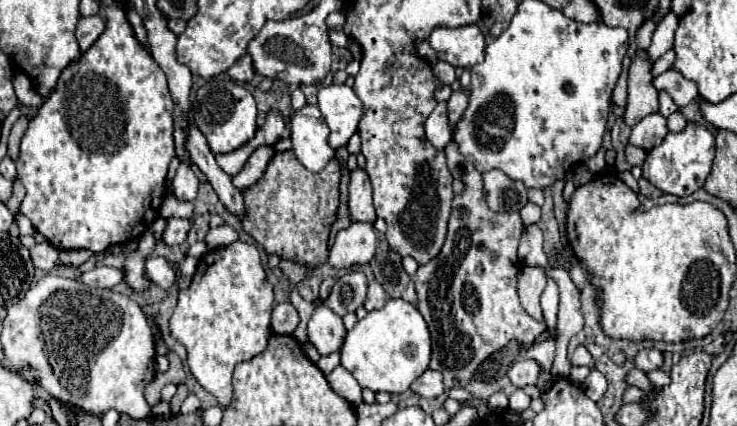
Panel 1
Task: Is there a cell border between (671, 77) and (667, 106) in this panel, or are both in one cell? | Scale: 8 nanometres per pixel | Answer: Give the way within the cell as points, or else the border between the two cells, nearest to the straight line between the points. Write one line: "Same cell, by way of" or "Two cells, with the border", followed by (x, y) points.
Two cells, with the border (658, 91), (666, 91), (671, 96), (671, 99), (673, 99), (673, 101), (678, 105), (678, 108)

